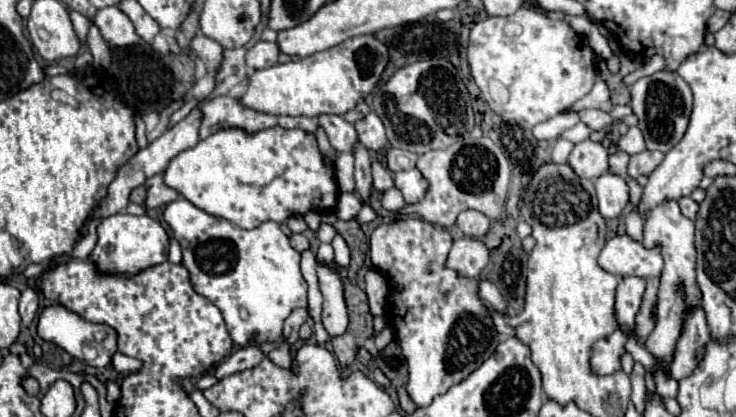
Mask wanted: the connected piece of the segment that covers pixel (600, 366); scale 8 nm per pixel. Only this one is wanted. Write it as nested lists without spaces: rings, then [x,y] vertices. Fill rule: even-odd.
[[[620,329],[596,341],[592,353],[592,371],[596,375],[608,375],[620,369],[620,355],[624,353],[624,343],[626,343],[626,335]]]

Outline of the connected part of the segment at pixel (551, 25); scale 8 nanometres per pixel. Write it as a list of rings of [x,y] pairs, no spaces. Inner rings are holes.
[[[530,9],[476,23],[470,31],[468,61],[472,79],[490,109],[504,121],[518,123],[522,129],[532,129],[536,123],[568,111],[578,99],[590,93],[598,77],[594,51],[582,37],[566,21],[552,21]]]

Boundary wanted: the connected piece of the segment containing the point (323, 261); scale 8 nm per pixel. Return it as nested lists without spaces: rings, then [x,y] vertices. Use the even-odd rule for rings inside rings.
[[[322,243],[316,251],[316,263],[320,265],[332,265],[334,263],[334,249],[330,243]]]

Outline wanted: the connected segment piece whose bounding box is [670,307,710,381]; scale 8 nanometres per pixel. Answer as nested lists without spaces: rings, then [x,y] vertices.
[[[702,307],[688,311],[688,317],[684,321],[684,333],[680,335],[674,353],[674,363],[670,367],[670,373],[676,381],[688,377],[698,367],[698,363],[706,355],[708,341],[710,341],[710,333]]]

